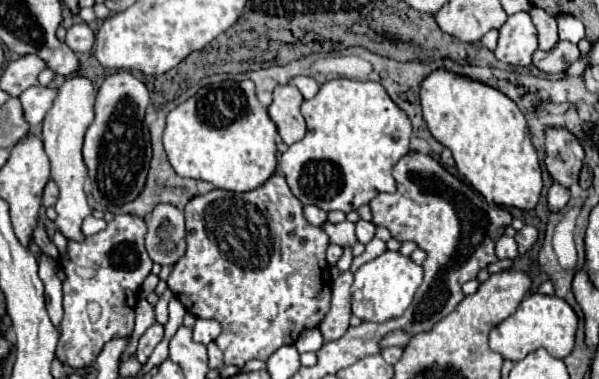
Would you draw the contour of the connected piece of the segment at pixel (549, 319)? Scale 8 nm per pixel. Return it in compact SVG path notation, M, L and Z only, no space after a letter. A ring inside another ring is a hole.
M530 294L520 302L518 310L512 316L494 326L494 330L490 332L490 348L500 352L504 358L512 362L526 358L532 350L538 348L546 348L554 358L566 358L574 348L576 328L578 316L566 300L558 296Z

